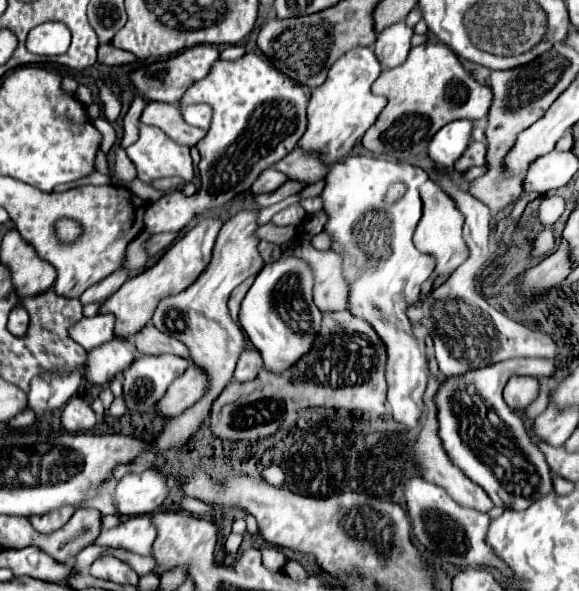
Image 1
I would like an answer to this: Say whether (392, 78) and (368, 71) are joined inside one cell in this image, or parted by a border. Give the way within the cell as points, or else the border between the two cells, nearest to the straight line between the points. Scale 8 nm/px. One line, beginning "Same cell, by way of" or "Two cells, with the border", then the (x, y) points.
Two cells, with the border (370, 129), (371, 125), (375, 124), (381, 111), (386, 107), (386, 98), (375, 95), (371, 91), (373, 83), (379, 78), (382, 70)

